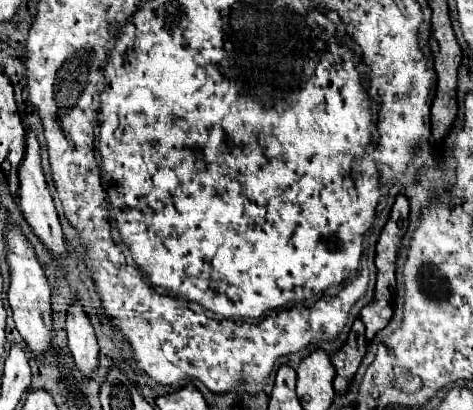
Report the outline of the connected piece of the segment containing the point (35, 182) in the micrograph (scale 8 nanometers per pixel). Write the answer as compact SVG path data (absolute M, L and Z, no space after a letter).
M26 128L26 154L18 168L18 178L20 178L20 208L22 208L28 224L32 226L36 236L44 242L44 246L48 248L50 254L62 256L64 254L64 238L62 238L62 230L60 230L60 220L58 220L54 200L52 200L52 194L50 194L46 178L44 178L44 172L42 172L40 144L38 144L36 132L30 128Z

